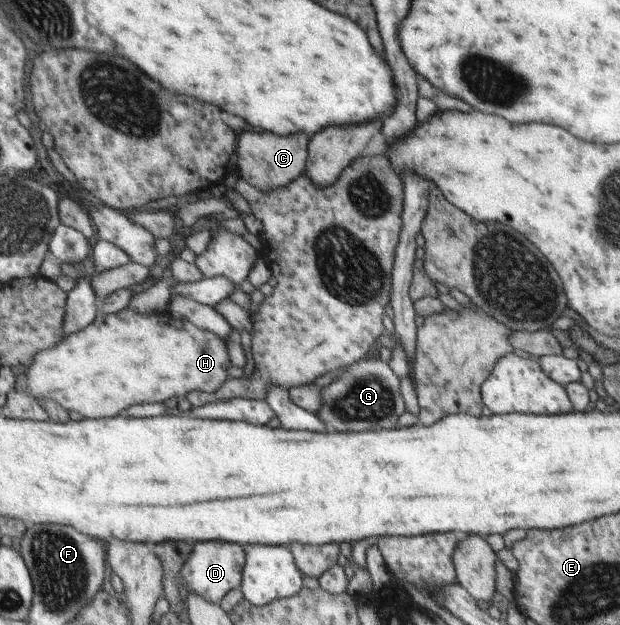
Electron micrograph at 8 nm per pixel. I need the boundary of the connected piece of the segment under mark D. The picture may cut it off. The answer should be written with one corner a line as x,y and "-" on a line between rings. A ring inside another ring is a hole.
197,542
193,544
193,550
179,572
179,579
185,584
188,592
199,594
199,597
205,598
207,602
218,605
219,600
229,590
241,585
245,560
245,546
229,544
229,542

